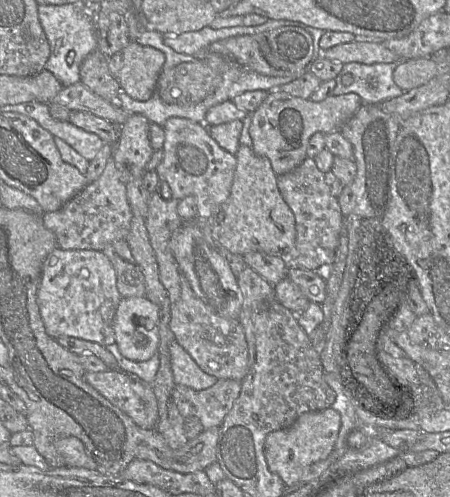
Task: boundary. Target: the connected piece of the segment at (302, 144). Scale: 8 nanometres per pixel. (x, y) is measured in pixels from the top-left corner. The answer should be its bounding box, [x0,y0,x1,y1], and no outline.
[249,90,363,176]

